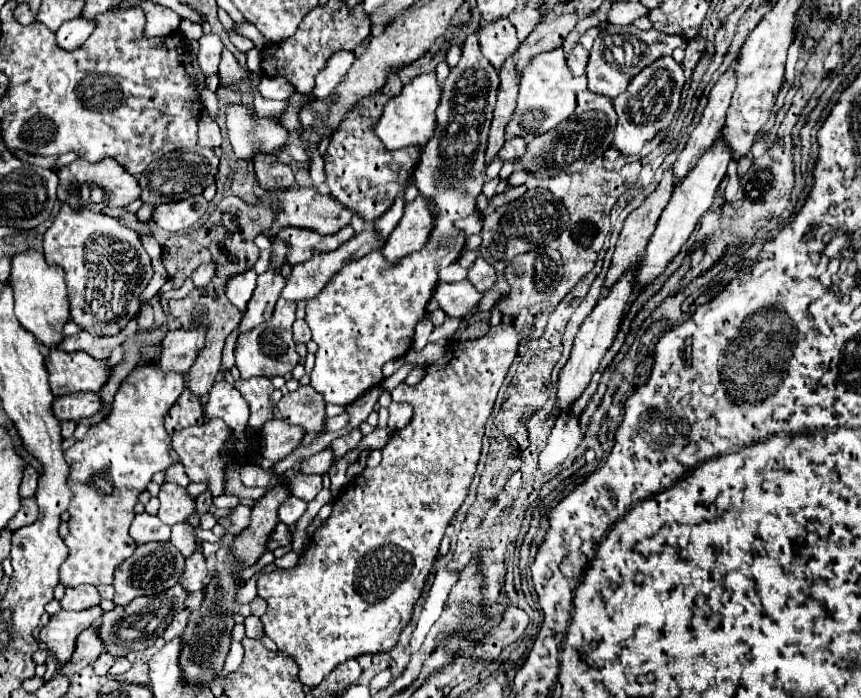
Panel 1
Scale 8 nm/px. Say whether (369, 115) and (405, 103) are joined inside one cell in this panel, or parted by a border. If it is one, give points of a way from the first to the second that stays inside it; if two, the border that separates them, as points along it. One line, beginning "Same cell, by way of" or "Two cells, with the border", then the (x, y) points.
Two cells, with the border (395, 97), (386, 104), (380, 121), (375, 125), (379, 141), (382, 141), (388, 150), (397, 150), (417, 145), (422, 148)

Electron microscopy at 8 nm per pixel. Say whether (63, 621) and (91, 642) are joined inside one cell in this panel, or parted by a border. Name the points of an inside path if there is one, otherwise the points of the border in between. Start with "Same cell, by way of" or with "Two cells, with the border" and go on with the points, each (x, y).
Two cells, with the border (58, 668), (70, 663), (77, 646), (78, 636), (93, 625), (93, 623), (100, 622)

